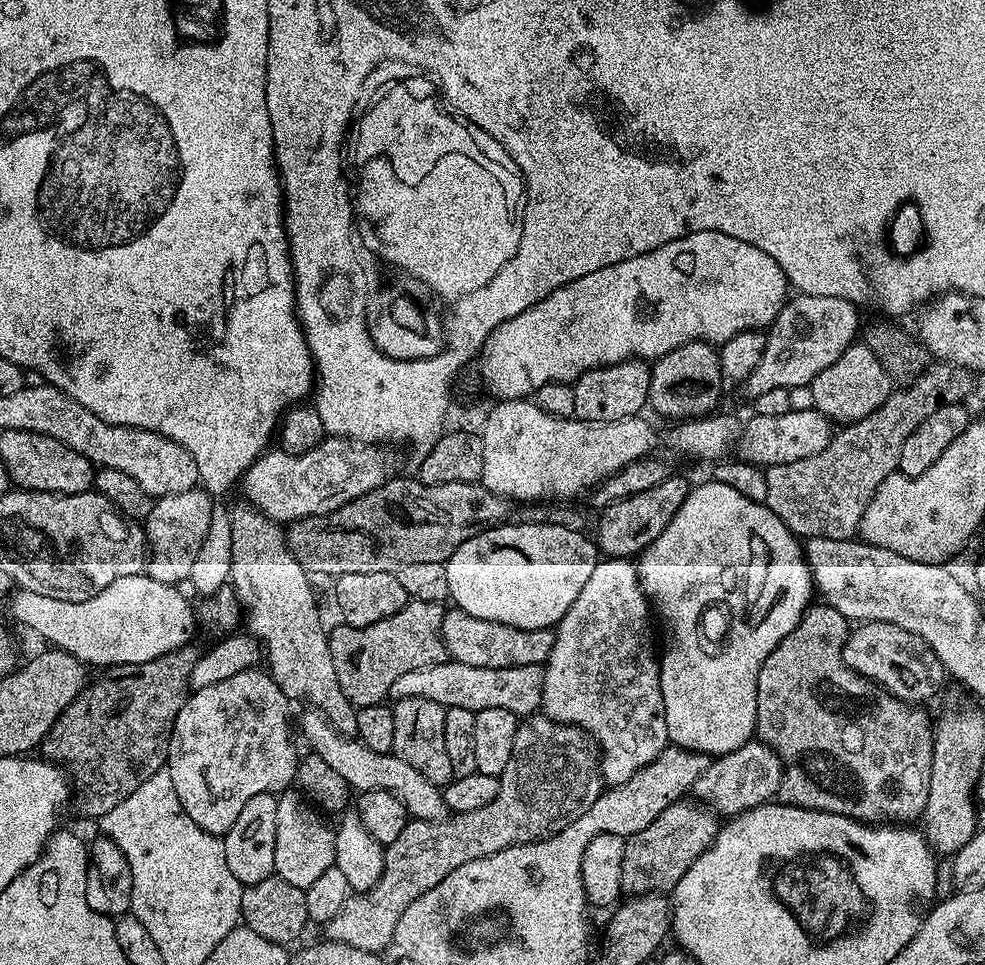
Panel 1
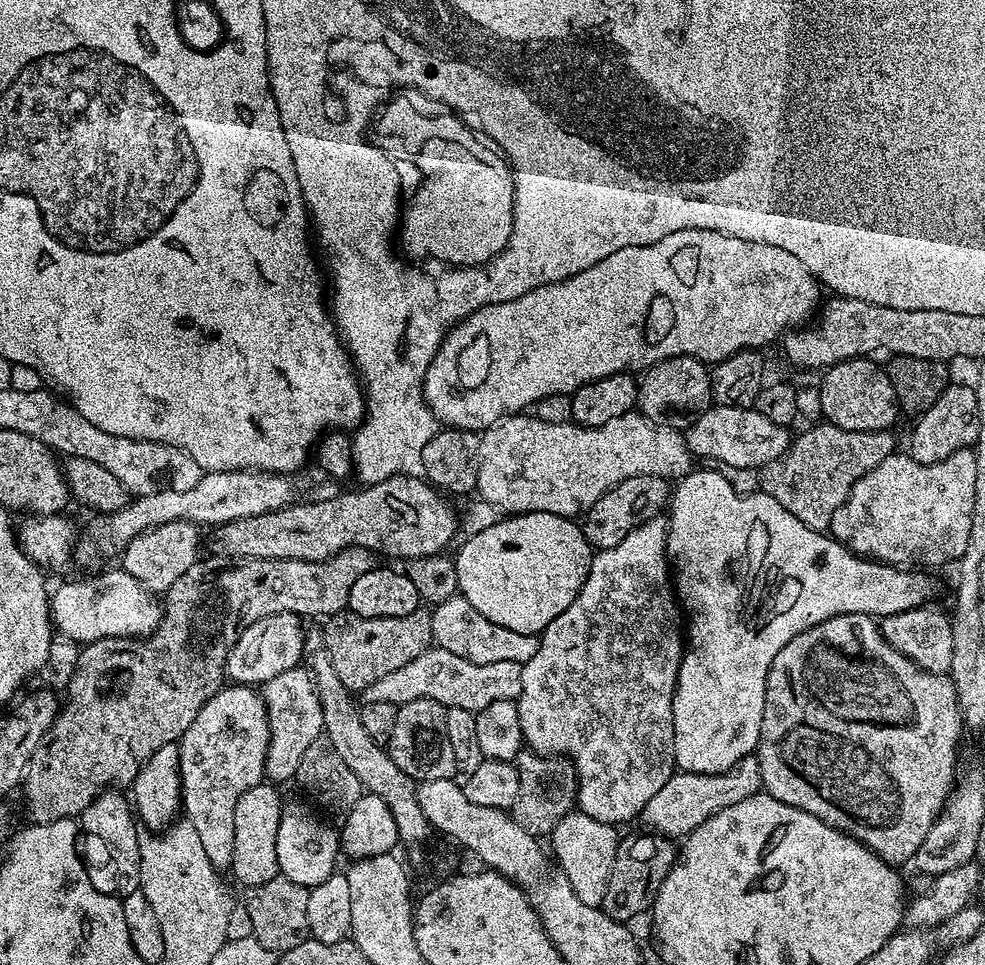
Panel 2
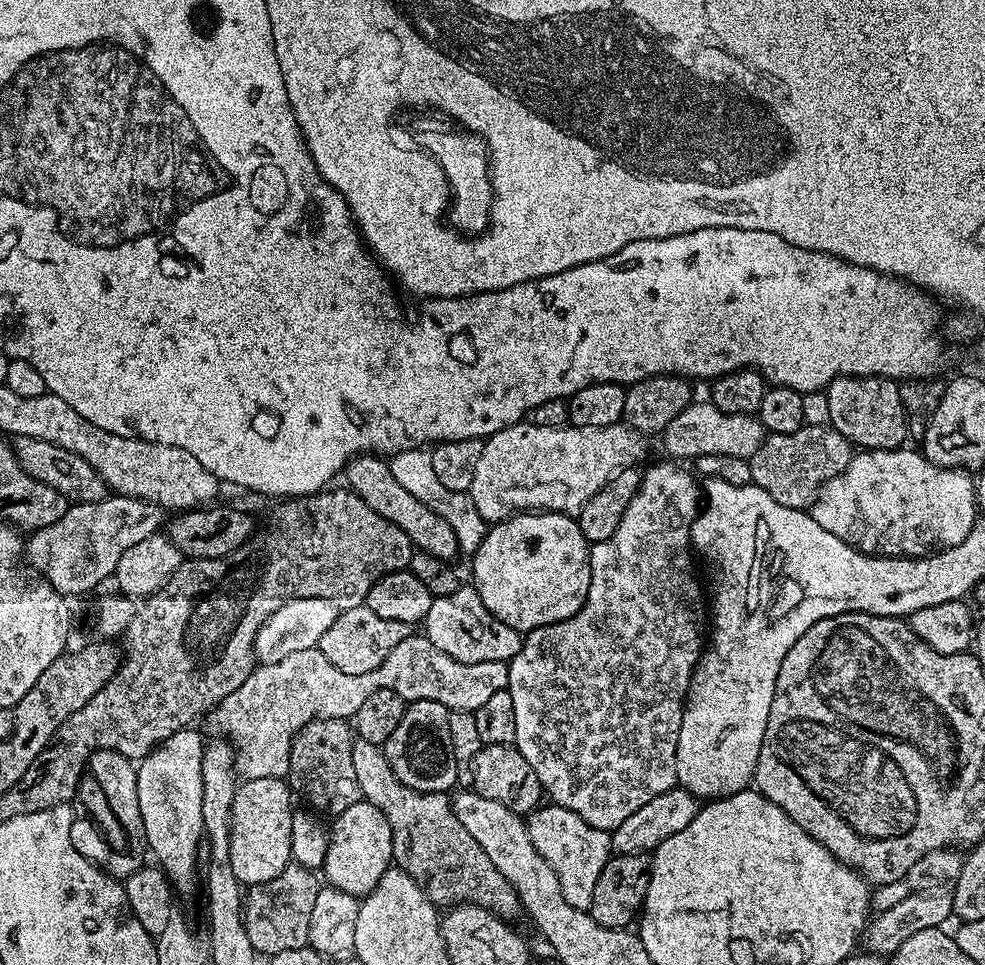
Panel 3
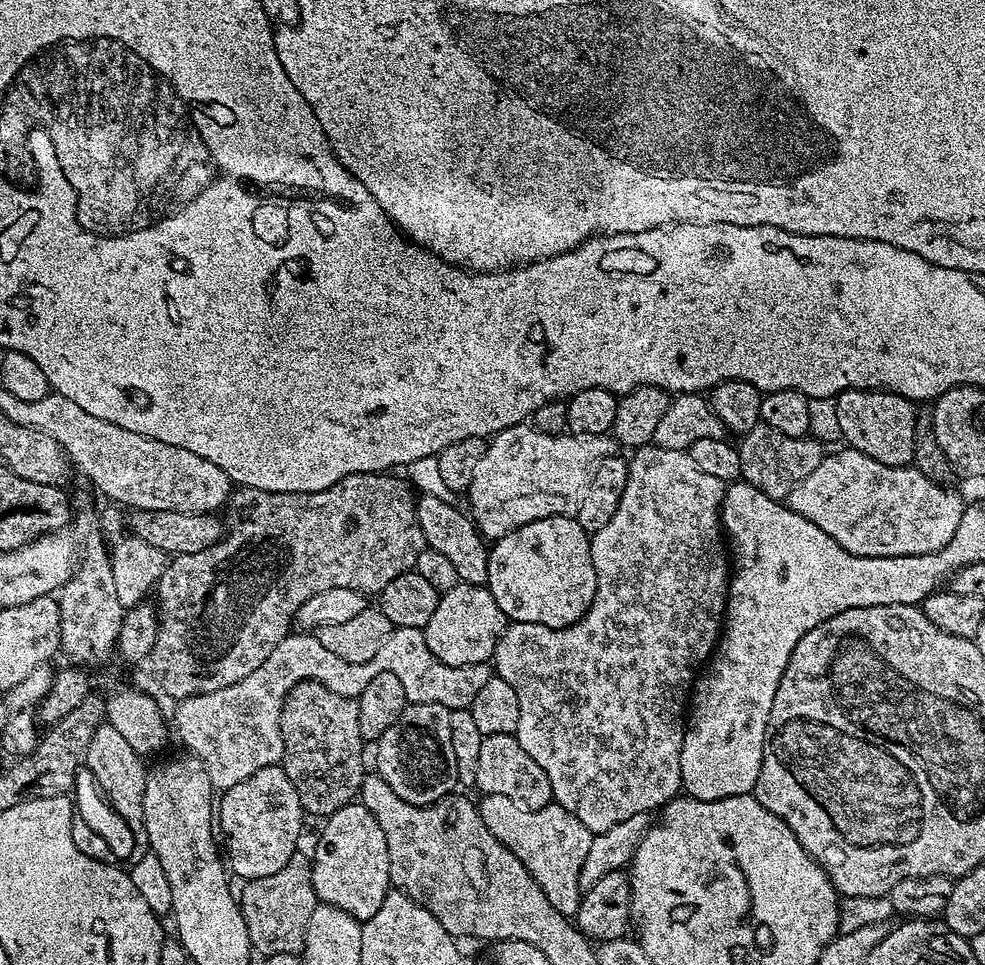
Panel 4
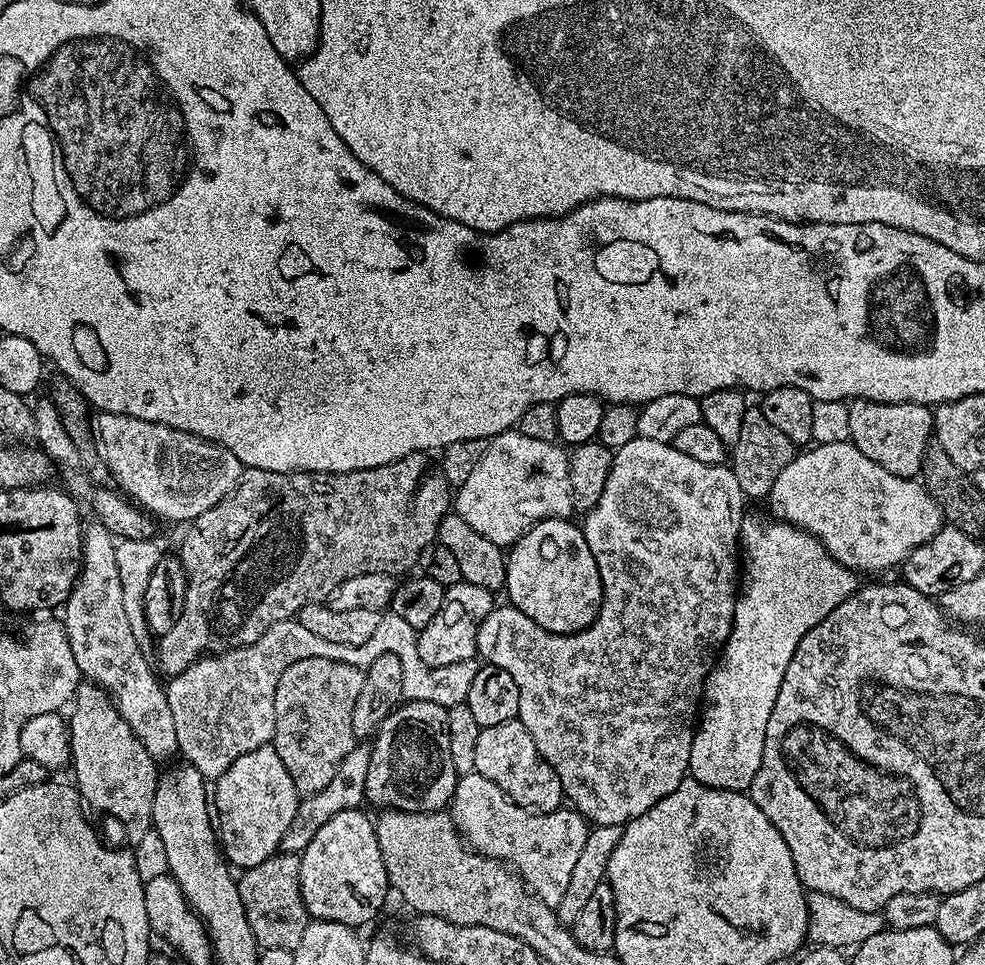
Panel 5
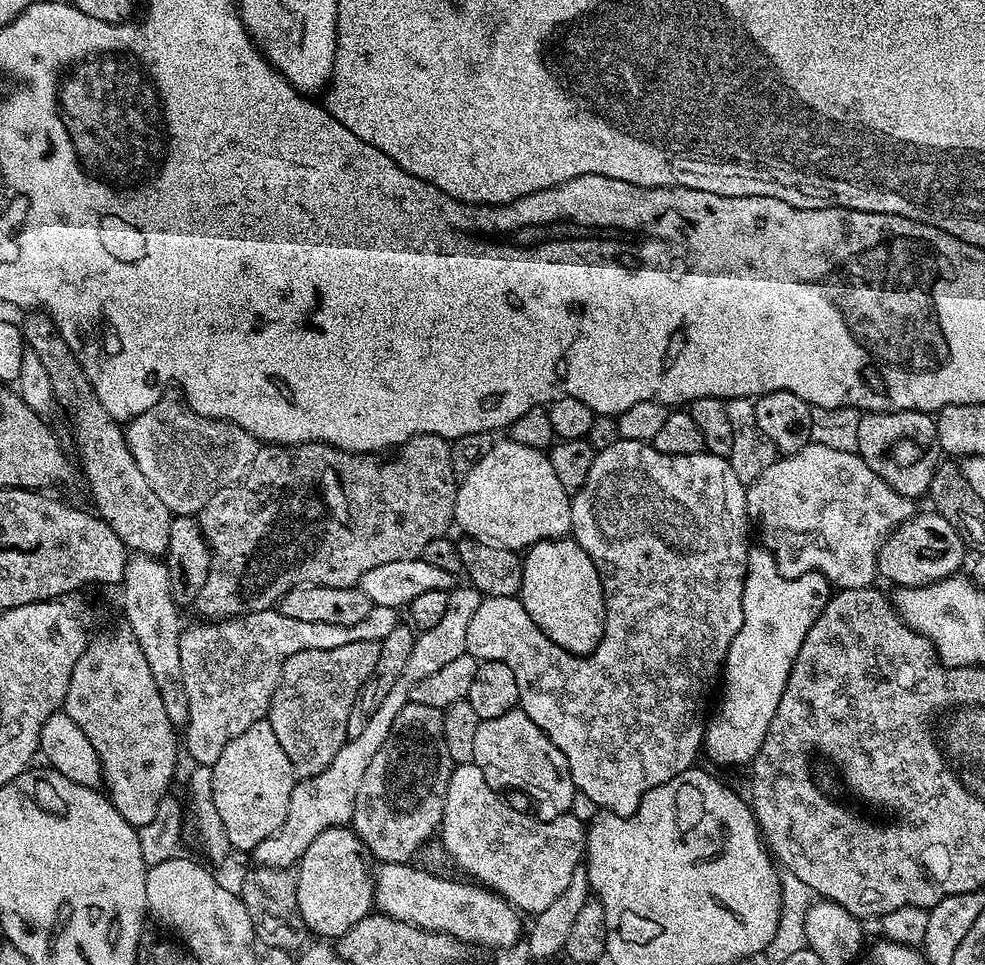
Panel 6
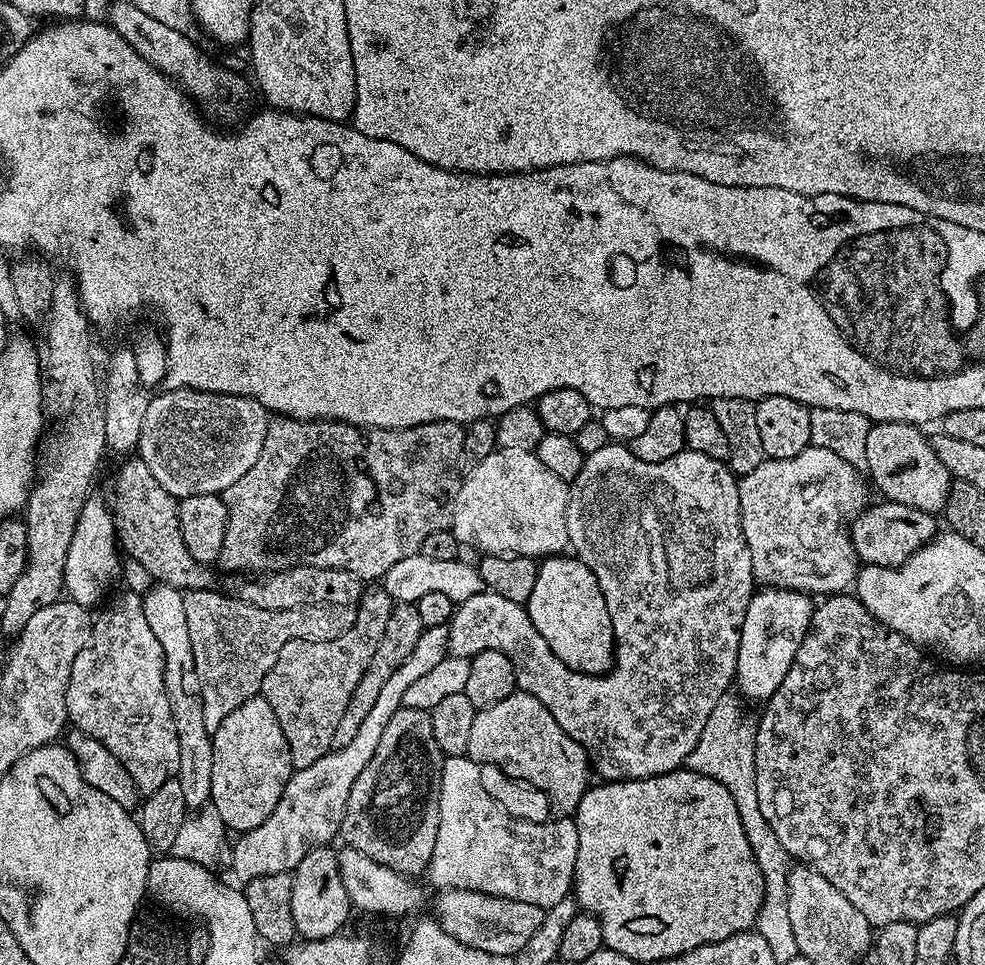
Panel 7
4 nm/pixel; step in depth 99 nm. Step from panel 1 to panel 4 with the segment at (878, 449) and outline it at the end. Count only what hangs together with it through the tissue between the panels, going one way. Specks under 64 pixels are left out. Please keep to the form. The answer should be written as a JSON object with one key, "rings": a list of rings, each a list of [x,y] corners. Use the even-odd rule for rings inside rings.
{"rings":[[[763,422],[756,424],[754,430],[743,433],[739,441],[740,457],[742,458],[742,470],[740,471],[743,483],[753,484],[762,494],[770,498],[783,501],[818,465],[824,461],[826,455],[825,445],[819,440],[805,438],[790,438],[786,434],[778,434],[770,425]]]}

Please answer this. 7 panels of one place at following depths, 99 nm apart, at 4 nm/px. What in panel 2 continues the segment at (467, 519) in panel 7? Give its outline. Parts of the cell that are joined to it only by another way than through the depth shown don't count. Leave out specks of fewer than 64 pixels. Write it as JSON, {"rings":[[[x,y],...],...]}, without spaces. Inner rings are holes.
{"rings":[[[638,410],[622,414],[622,418],[613,418],[606,422],[606,426],[597,428],[581,428],[575,422],[553,426],[550,422],[542,422],[534,414],[509,414],[493,428],[485,428],[480,436],[476,492],[479,499],[498,506],[504,514],[549,512],[576,518],[594,506],[602,494],[614,490],[618,482],[626,482],[626,478],[657,476],[675,482],[693,468],[694,457],[684,441],[684,432],[670,426],[658,426]]]}

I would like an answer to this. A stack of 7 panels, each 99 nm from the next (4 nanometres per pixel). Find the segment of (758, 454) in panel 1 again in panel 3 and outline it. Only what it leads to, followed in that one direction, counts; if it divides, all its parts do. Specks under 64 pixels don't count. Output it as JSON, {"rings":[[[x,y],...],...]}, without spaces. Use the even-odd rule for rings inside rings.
{"rings":[[[693,402],[686,406],[686,410],[682,410],[682,414],[670,421],[670,426],[666,426],[662,441],[665,450],[672,455],[669,457],[680,462],[695,462],[699,456],[706,454],[730,454],[730,458],[748,460],[756,453],[758,446],[762,446],[765,435],[764,427],[756,416],[726,414],[711,402]]]}

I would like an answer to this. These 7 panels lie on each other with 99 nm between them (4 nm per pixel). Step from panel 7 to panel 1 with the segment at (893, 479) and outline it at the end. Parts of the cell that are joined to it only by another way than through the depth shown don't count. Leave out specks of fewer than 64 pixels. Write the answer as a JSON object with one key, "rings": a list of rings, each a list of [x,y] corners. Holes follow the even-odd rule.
{"rings":[[[863,342],[850,345],[838,362],[826,366],[826,370],[814,378],[810,387],[812,407],[840,426],[853,424],[856,420],[874,414],[894,391],[894,383],[882,368],[882,363],[874,358],[874,350],[870,350]]]}

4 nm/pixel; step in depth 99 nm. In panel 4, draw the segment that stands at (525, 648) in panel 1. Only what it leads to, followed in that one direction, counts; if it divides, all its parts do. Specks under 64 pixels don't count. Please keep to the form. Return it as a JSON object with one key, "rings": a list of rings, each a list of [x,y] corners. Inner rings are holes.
{"rings":[[[455,584],[449,592],[443,593],[438,610],[422,631],[430,654],[437,656],[446,666],[467,664],[488,664],[496,655],[496,643],[504,632],[506,618],[498,610],[498,602],[483,584]]]}

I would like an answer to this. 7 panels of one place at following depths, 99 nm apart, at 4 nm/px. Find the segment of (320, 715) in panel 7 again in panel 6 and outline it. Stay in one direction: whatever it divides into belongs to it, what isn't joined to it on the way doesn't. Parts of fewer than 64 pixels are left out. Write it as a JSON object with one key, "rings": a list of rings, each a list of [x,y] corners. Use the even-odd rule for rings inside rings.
{"rings":[[[352,640],[337,648],[321,646],[314,650],[302,650],[280,667],[280,681],[272,695],[266,717],[274,730],[294,774],[301,780],[314,774],[322,774],[334,754],[342,750],[348,739],[350,710],[360,693],[360,687],[370,678],[378,662],[379,643],[372,640]]]}

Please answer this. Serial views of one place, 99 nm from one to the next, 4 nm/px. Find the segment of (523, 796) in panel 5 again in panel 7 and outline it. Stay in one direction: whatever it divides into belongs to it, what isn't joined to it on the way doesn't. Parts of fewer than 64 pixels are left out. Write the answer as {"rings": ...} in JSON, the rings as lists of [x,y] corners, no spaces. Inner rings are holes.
{"rings":[[[519,690],[502,698],[502,702],[494,702],[494,706],[477,711],[466,755],[479,765],[493,764],[510,778],[544,791],[551,811],[560,818],[575,813],[590,787],[590,757],[584,747],[554,722],[554,714],[550,714],[538,698]]]}

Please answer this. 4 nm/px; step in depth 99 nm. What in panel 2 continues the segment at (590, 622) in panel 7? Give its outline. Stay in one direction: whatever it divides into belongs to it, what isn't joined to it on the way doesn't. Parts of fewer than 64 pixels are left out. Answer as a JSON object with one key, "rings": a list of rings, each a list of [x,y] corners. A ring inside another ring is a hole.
{"rings":[[[521,512],[505,515],[494,526],[489,526],[486,530],[481,530],[480,533],[467,537],[463,542],[465,544],[461,546],[460,553],[455,553],[454,556],[458,570],[459,595],[464,596],[466,602],[470,602],[470,606],[474,606],[474,610],[478,610],[478,614],[490,618],[490,622],[498,622],[498,626],[506,626],[506,630],[518,630],[518,634],[539,634],[543,632],[546,626],[550,626],[550,622],[554,622],[554,618],[558,618],[558,614],[562,614],[562,610],[566,610],[566,606],[570,606],[570,602],[574,602],[574,598],[578,598],[578,594],[590,574],[594,555],[592,545],[584,537],[583,527],[575,519],[550,514],[549,512]]]}

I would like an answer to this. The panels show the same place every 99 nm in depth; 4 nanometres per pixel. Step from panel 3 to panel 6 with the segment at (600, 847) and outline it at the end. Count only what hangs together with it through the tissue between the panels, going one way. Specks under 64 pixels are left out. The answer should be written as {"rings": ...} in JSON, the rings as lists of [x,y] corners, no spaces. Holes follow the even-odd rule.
{"rings":[[[474,763],[458,764],[452,769],[438,840],[444,843],[445,854],[468,875],[465,877],[504,897],[524,914],[541,912],[553,904],[586,856],[585,821],[580,821],[576,814],[537,820],[535,815],[514,810],[486,782]]]}

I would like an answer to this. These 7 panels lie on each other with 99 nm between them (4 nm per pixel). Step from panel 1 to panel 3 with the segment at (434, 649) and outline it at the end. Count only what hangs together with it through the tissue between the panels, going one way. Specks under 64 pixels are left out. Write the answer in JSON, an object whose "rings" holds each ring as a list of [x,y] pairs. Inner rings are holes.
{"rings":[[[348,606],[338,618],[334,618],[334,626],[322,634],[318,647],[334,666],[338,666],[338,670],[342,670],[342,674],[370,674],[370,670],[378,670],[378,666],[386,662],[390,650],[394,650],[398,642],[413,635],[413,632],[413,625],[378,618],[378,614],[366,606]]]}

